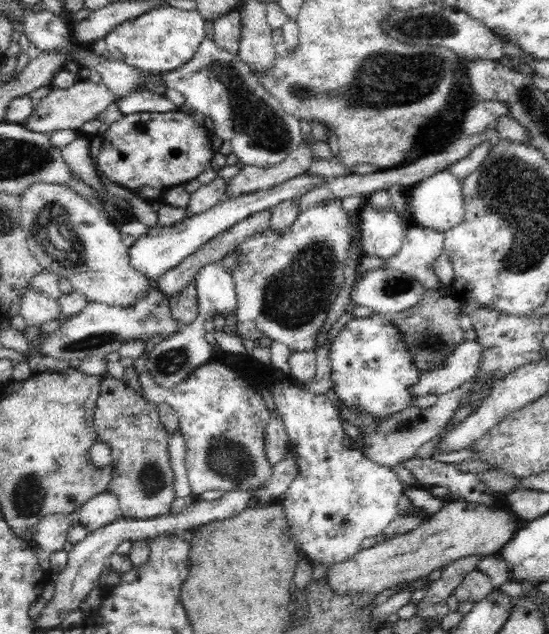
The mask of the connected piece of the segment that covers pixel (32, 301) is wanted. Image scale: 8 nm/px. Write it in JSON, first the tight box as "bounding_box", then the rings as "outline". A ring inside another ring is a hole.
{"bounding_box":[20,287,61,328],"outline":[[[26,287],[21,299],[20,314],[26,320],[27,326],[40,328],[49,321],[58,320],[61,315],[59,299],[53,299],[34,288]]]}

